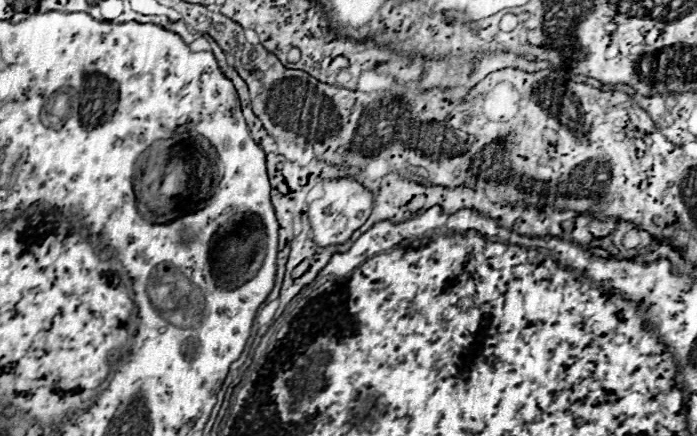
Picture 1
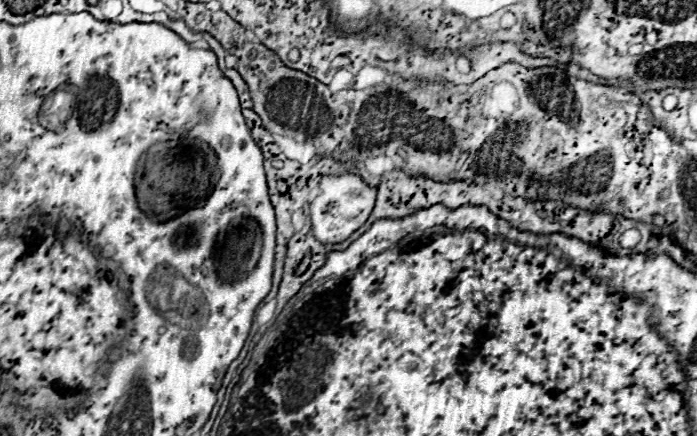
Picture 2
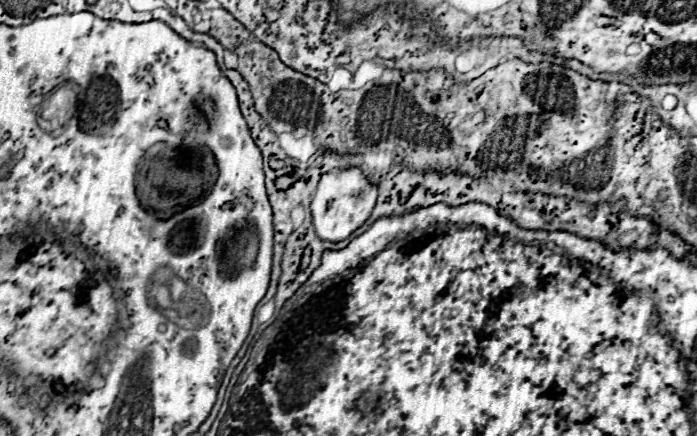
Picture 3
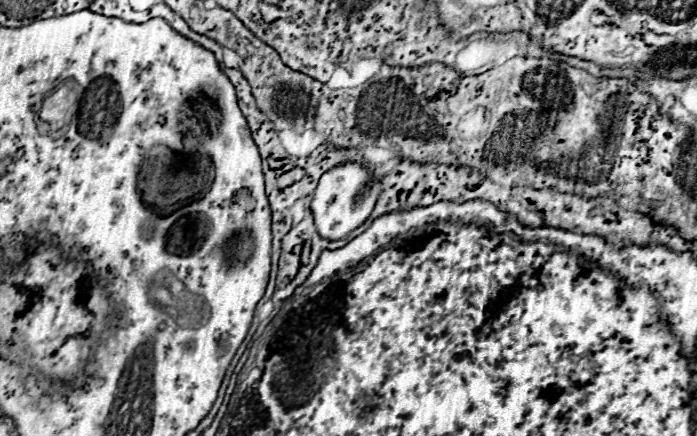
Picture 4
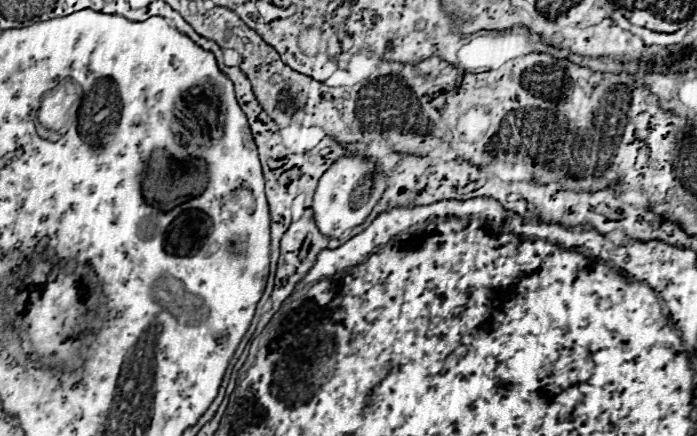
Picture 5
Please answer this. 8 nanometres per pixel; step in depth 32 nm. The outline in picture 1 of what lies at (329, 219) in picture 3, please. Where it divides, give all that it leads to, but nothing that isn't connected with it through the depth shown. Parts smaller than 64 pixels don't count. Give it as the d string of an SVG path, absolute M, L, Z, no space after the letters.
M346 176L340 180L326 180L324 182L324 196L314 200L308 210L310 226L312 226L312 240L320 244L320 248L326 246L338 246L350 240L354 230L358 230L370 216L374 196L368 192L362 184L358 184L354 178Z

